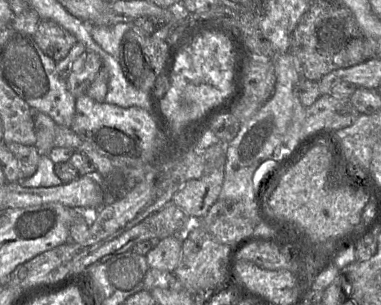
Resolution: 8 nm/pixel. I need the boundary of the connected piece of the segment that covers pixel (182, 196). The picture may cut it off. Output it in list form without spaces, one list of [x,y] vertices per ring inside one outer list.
[[[224,166],[213,168],[198,179],[187,181],[173,196],[172,202],[191,218],[203,218],[219,200],[224,181]]]

